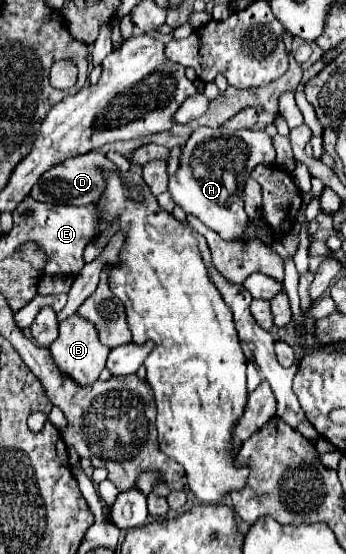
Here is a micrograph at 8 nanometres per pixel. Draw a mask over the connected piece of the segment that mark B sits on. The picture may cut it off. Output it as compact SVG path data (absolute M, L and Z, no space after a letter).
M77 313L59 323L59 337L55 339L55 343L49 349L53 353L53 361L59 365L59 369L65 375L73 377L77 383L93 383L99 377L99 373L105 369L107 357L111 353L111 349L101 343L95 325Z

